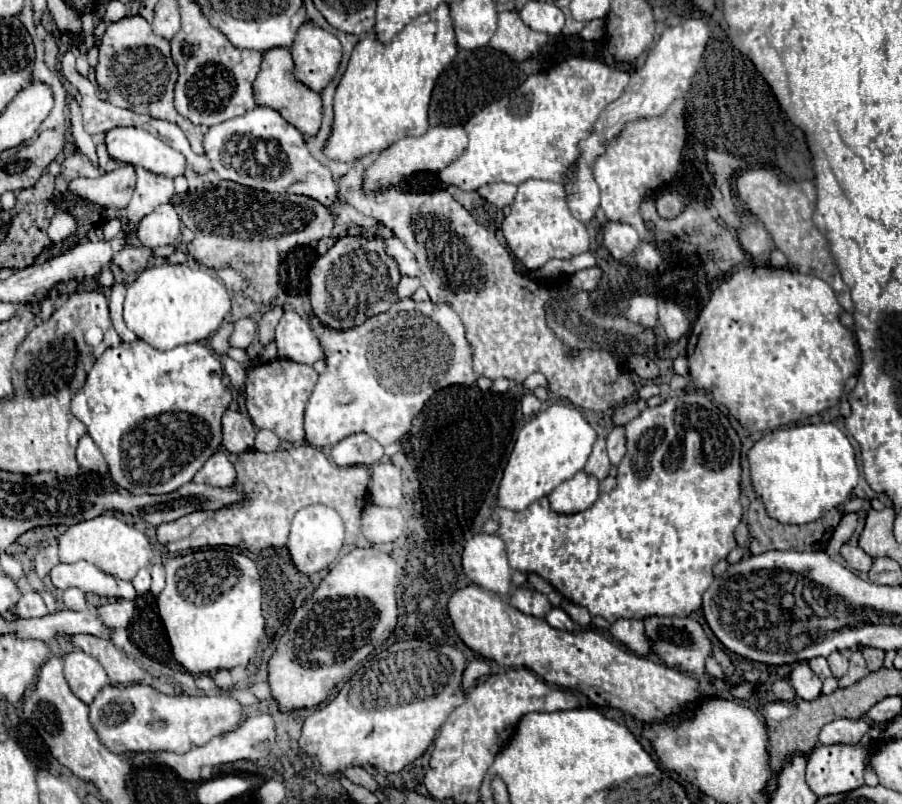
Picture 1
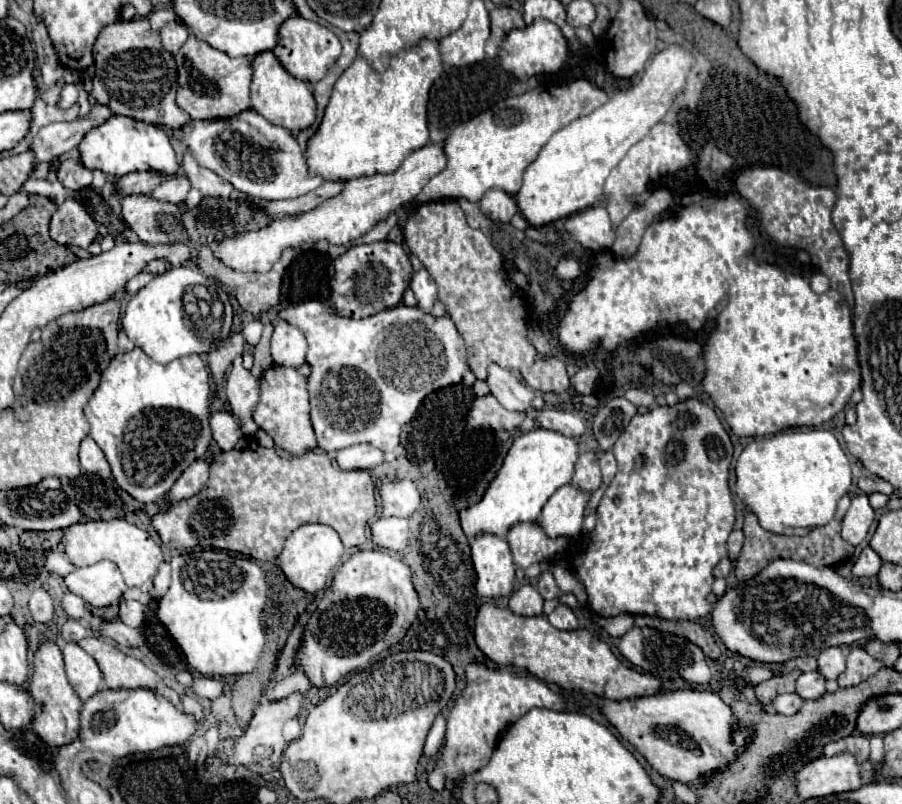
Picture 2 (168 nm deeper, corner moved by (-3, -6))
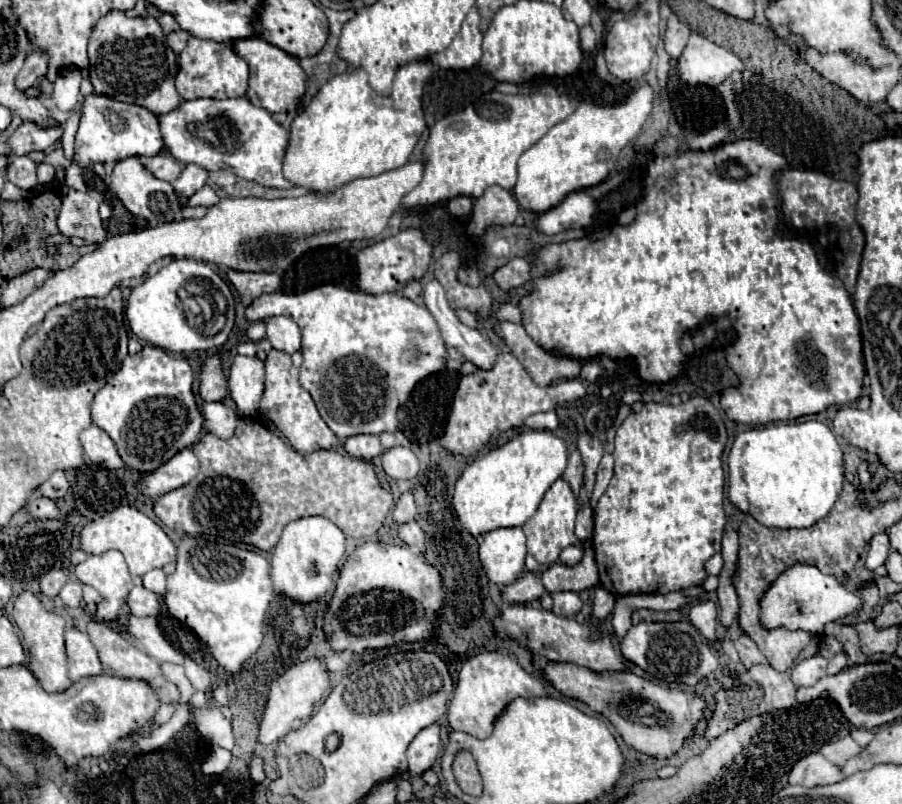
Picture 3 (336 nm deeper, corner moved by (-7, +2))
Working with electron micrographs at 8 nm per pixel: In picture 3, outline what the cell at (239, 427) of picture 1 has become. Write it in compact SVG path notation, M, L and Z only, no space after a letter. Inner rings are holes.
M206 402L202 406L202 416L204 416L204 426L210 434L214 434L218 438L234 436L238 414L224 402Z

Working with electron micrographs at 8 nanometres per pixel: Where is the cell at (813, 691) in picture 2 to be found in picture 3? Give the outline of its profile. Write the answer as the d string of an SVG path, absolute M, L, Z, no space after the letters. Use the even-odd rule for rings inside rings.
M820 654L798 662L794 672L792 672L792 682L796 686L812 686L812 684L816 684L820 678L826 676L826 664L828 664L828 660L822 658Z

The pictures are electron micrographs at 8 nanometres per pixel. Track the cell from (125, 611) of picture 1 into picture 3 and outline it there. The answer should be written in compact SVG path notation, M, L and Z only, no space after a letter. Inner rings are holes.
M136 586L130 590L128 606L134 616L156 616L160 612L158 594L146 590L144 586Z

